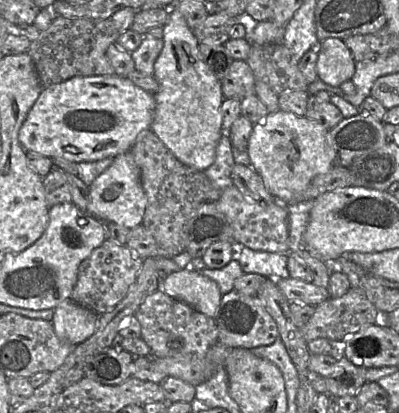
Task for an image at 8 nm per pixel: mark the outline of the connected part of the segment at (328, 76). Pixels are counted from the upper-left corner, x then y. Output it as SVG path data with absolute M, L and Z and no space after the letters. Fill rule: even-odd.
M326 38L315 46L318 47L316 71L320 80L339 87L352 78L356 61L342 39Z

